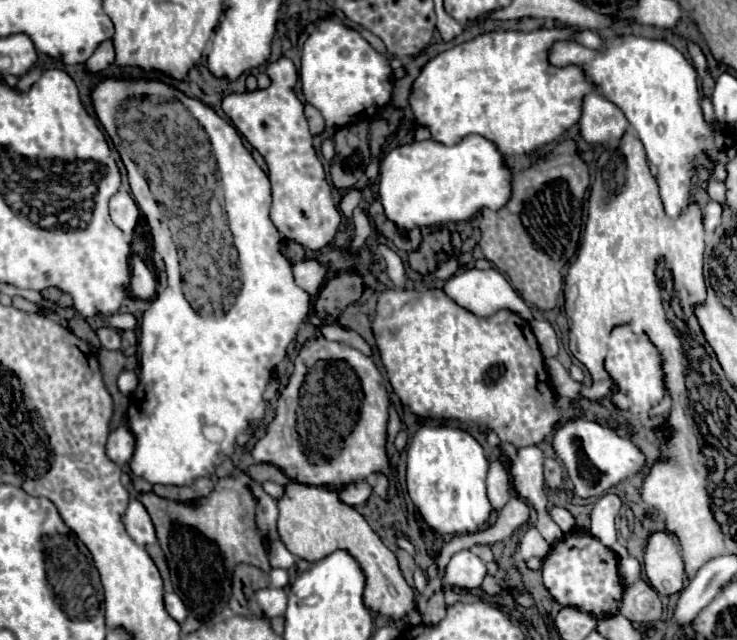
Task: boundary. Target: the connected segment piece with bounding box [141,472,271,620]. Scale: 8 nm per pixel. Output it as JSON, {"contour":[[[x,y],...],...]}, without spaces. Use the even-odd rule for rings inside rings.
{"contour":[[[247,472],[237,476],[225,476],[215,482],[209,496],[191,504],[161,498],[153,492],[141,496],[147,508],[161,548],[167,556],[171,570],[171,582],[175,592],[185,598],[185,606],[195,618],[205,620],[207,612],[221,612],[231,594],[231,574],[241,562],[253,564],[263,572],[269,572],[269,560],[265,550],[265,538],[255,528],[255,498],[251,492],[251,478]]]}

